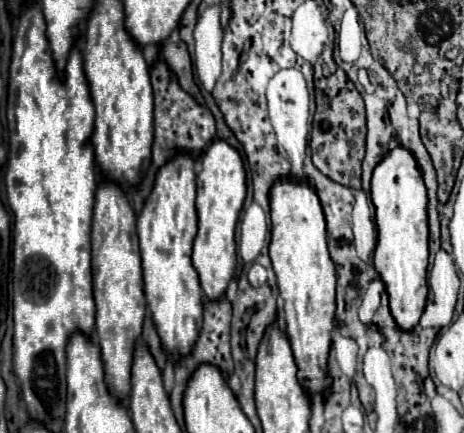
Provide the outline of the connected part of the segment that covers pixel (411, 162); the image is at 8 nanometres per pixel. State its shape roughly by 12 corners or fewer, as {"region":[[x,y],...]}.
{"region":[[395,146],[373,170],[375,270],[399,330],[427,300],[427,188]]}

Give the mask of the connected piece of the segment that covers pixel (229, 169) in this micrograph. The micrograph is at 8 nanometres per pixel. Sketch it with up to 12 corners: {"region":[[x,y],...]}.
{"region":[[213,140],[197,172],[193,266],[207,300],[235,274],[239,152]]}

